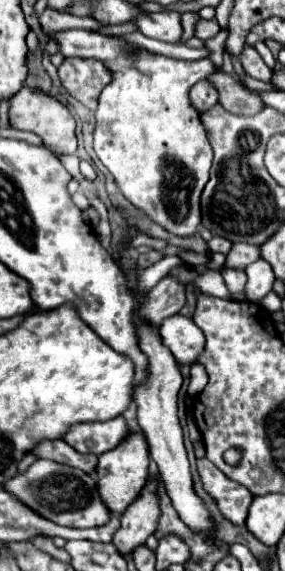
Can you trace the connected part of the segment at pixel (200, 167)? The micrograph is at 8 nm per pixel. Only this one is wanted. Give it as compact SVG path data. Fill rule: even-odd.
M62 30L52 34L50 38L58 44L60 54L80 56L82 50L82 56L102 58L106 64L110 64L110 70L114 72L114 80L102 90L100 104L96 110L94 152L114 176L124 198L170 234L194 236L202 220L200 194L208 182L208 170L212 166L212 148L206 138L206 130L202 130L200 114L194 108L190 108L188 92L196 82L212 74L214 64L208 58L196 62L184 62L184 60L158 56L148 50L132 48L118 38L100 36L90 30ZM130 50L138 52L136 58L128 58Z

